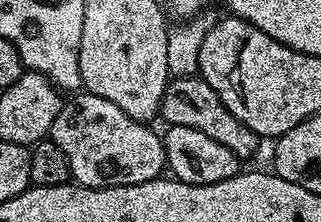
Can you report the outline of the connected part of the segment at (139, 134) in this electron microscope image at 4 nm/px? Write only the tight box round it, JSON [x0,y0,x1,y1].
[51,93,165,187]

